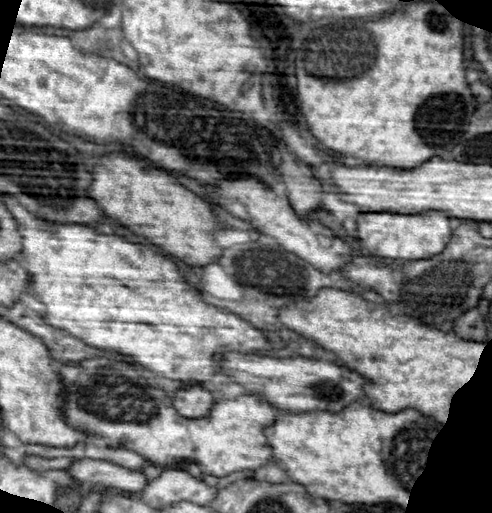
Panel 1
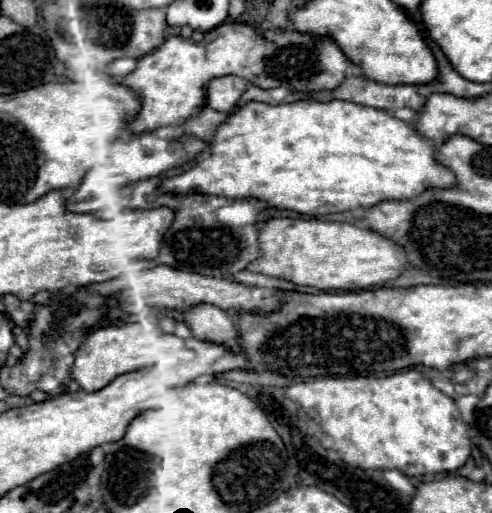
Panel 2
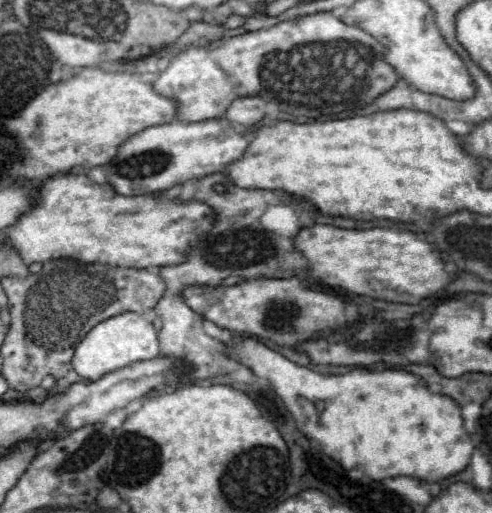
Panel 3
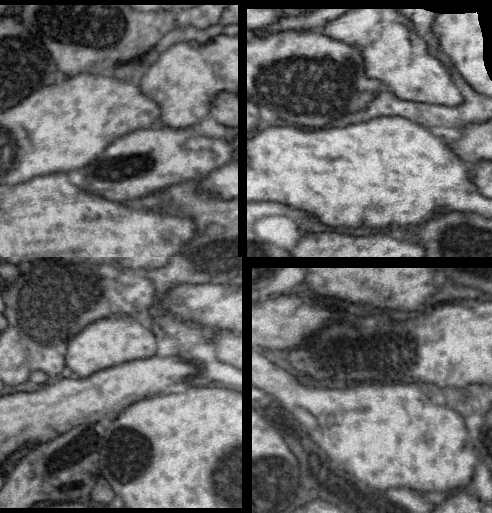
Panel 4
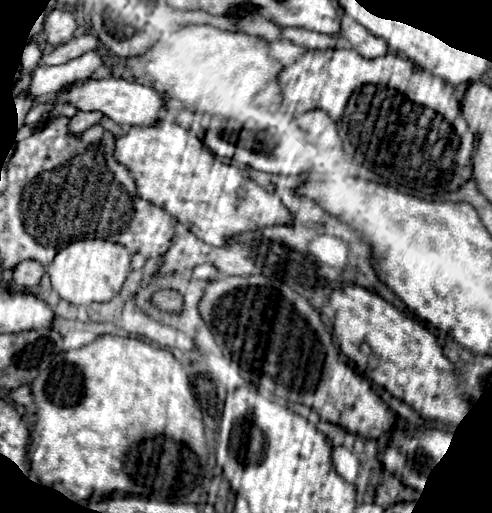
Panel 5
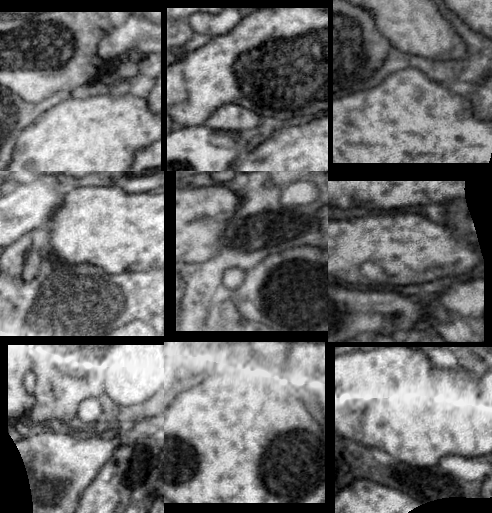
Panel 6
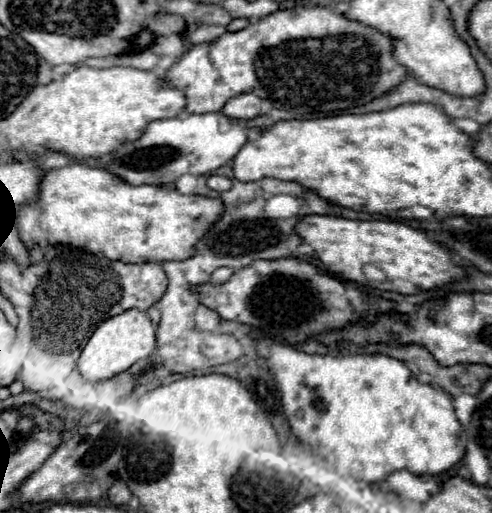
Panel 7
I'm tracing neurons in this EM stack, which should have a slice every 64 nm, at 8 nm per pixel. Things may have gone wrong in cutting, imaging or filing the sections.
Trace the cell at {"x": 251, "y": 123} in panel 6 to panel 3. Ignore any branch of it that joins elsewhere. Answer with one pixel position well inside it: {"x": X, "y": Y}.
{"x": 247, "y": 110}

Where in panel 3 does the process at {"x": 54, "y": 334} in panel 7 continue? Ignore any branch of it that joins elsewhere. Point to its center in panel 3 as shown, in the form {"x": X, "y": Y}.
{"x": 51, "y": 312}

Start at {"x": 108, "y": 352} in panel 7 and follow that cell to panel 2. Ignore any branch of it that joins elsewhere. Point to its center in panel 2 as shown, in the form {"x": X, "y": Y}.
{"x": 109, "y": 352}

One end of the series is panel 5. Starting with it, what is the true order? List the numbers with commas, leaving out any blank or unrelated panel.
5, 6, 7, 3, 4, 1, 2

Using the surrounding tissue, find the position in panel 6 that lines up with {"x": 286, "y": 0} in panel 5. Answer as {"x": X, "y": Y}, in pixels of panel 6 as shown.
{"x": 119, "y": 44}

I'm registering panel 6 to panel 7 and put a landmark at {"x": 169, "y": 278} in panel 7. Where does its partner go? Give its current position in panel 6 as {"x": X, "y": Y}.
{"x": 181, "y": 280}

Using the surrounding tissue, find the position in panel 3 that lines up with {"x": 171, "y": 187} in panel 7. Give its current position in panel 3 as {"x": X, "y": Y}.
{"x": 176, "y": 191}

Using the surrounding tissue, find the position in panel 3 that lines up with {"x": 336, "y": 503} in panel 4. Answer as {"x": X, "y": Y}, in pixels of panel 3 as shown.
{"x": 326, "y": 493}

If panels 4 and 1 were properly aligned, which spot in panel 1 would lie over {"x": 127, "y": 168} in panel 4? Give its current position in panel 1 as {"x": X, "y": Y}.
{"x": 305, "y": 384}

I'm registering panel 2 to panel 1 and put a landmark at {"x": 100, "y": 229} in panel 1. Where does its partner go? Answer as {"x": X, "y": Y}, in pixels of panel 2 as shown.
{"x": 388, "y": 210}

